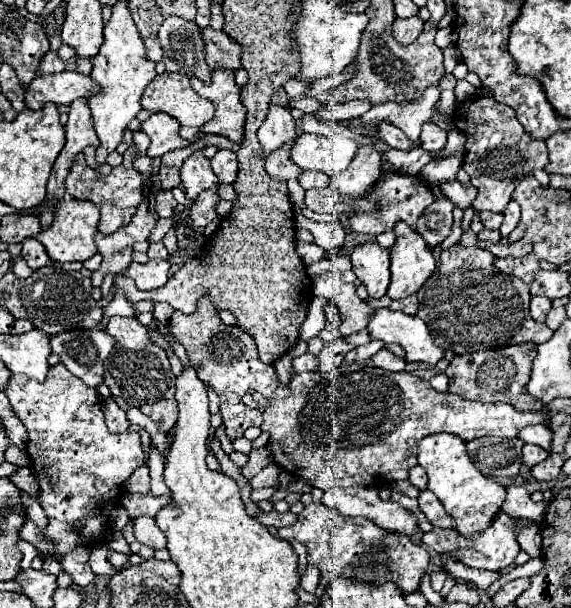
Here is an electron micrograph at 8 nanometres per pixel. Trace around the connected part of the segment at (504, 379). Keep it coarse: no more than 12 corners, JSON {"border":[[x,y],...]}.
{"border":[[536,345],[454,355],[448,393],[510,403],[544,403],[526,391]]}

